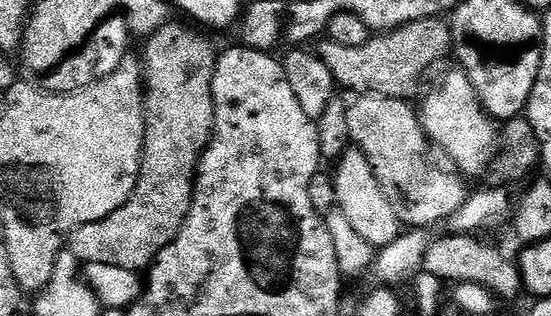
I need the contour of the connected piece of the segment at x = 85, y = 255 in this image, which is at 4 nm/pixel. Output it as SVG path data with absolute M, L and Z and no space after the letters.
M170 20L164 26L160 26L154 34L149 35L145 46L145 58L143 57L143 81L145 83L145 151L141 153L141 171L139 172L139 180L133 195L127 200L127 204L123 204L123 208L119 208L115 212L111 212L111 216L107 216L102 222L92 222L91 224L83 224L78 230L73 231L67 239L67 248L74 254L78 262L82 264L111 264L118 268L125 268L136 272L148 271L153 265L153 261L159 256L159 252L163 252L163 248L167 248L167 244L171 244L179 236L179 232L183 228L183 224L189 215L189 209L193 203L193 187L197 180L197 166L201 162L201 153L209 146L209 139L213 136L213 77L215 76L215 64L217 63L218 47L213 47L213 42L209 38L204 38L200 34L200 29L194 28L192 25L184 26L181 22Z

